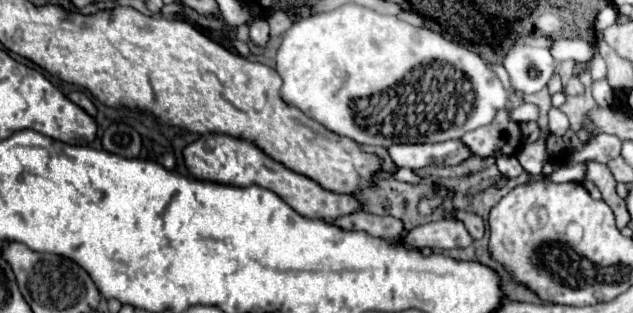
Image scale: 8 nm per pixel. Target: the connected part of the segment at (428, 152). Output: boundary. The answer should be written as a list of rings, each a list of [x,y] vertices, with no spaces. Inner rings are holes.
[[[450,140],[442,144],[392,144],[388,148],[392,162],[398,168],[424,168],[428,164],[458,164],[470,156],[468,148],[460,140]]]

